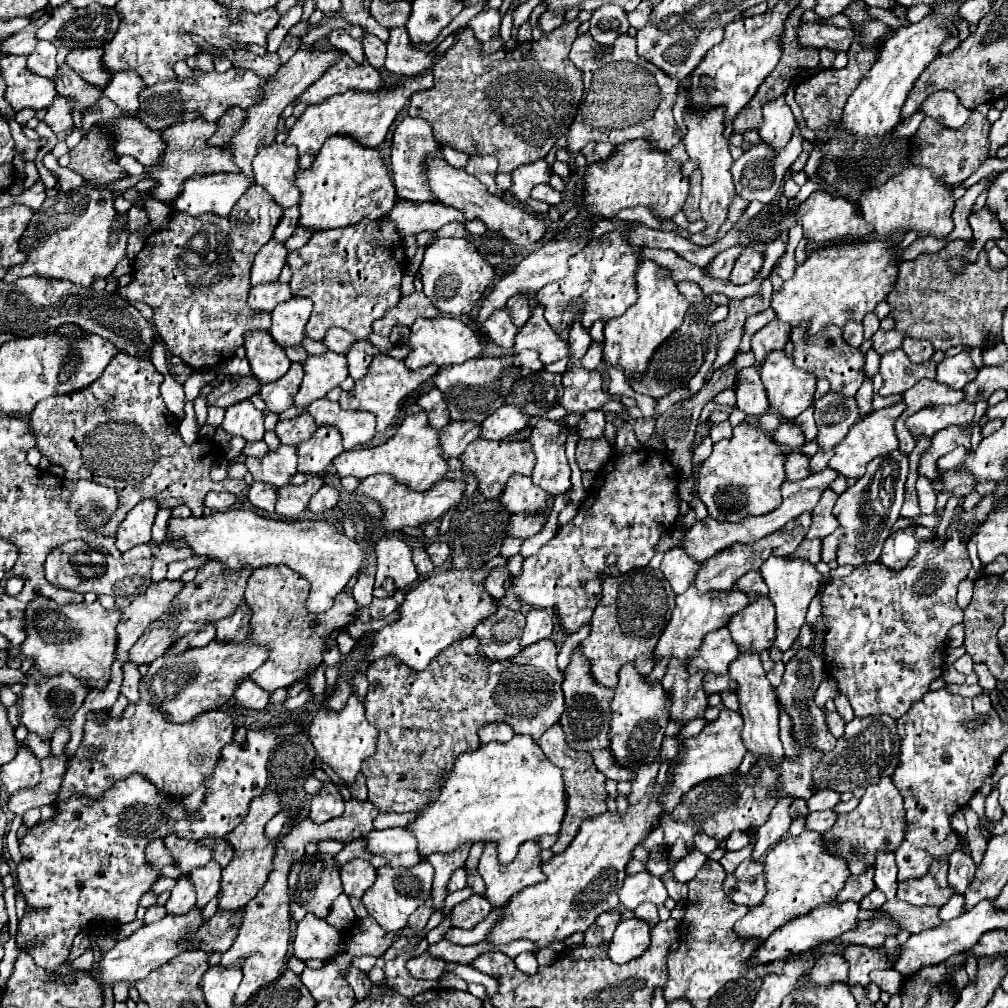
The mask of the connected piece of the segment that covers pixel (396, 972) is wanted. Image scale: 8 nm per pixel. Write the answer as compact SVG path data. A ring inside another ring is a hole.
M419 943L410 947L410 951L400 955L398 959L394 961L388 961L384 965L384 971L386 971L386 985L390 985L394 991L398 991L400 995L404 997L414 997L428 989L433 989L438 986L438 982L432 980L419 980L415 979L408 973L406 968L407 959L410 958L414 951L417 949Z

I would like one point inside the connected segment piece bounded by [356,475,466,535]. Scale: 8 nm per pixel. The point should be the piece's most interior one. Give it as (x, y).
(403, 507)

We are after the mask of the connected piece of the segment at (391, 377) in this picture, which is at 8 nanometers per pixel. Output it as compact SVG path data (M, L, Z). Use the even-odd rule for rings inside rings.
M376 355L368 367L368 373L356 381L354 389L352 391L342 391L340 395L340 405L344 405L346 409L364 409L364 411L370 411L376 415L376 423L378 423L378 431L384 431L394 415L398 413L398 403L402 401L402 397L406 397L412 389L416 389L420 383L424 383L426 379L430 379L434 373L438 371L436 365L426 365L422 369L408 369L404 365L404 361L398 361L398 359L392 359L392 357L386 357L386 355Z

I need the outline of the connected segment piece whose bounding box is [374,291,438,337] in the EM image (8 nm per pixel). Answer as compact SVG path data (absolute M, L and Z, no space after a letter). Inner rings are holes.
M414 291L410 295L402 295L400 303L386 313L384 321L374 323L374 333L388 337L392 327L396 325L410 327L418 317L436 317L436 315L438 315L436 307L432 307L432 303L428 303L428 299L422 293Z

